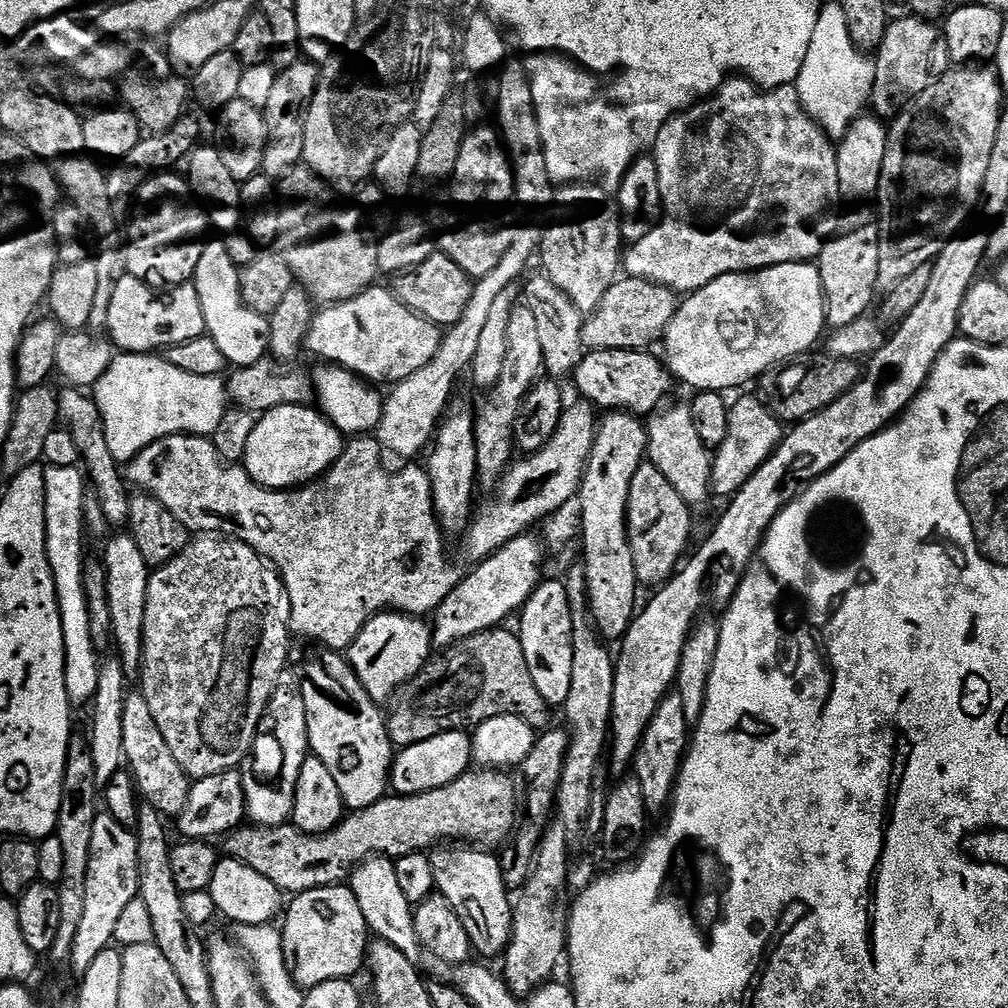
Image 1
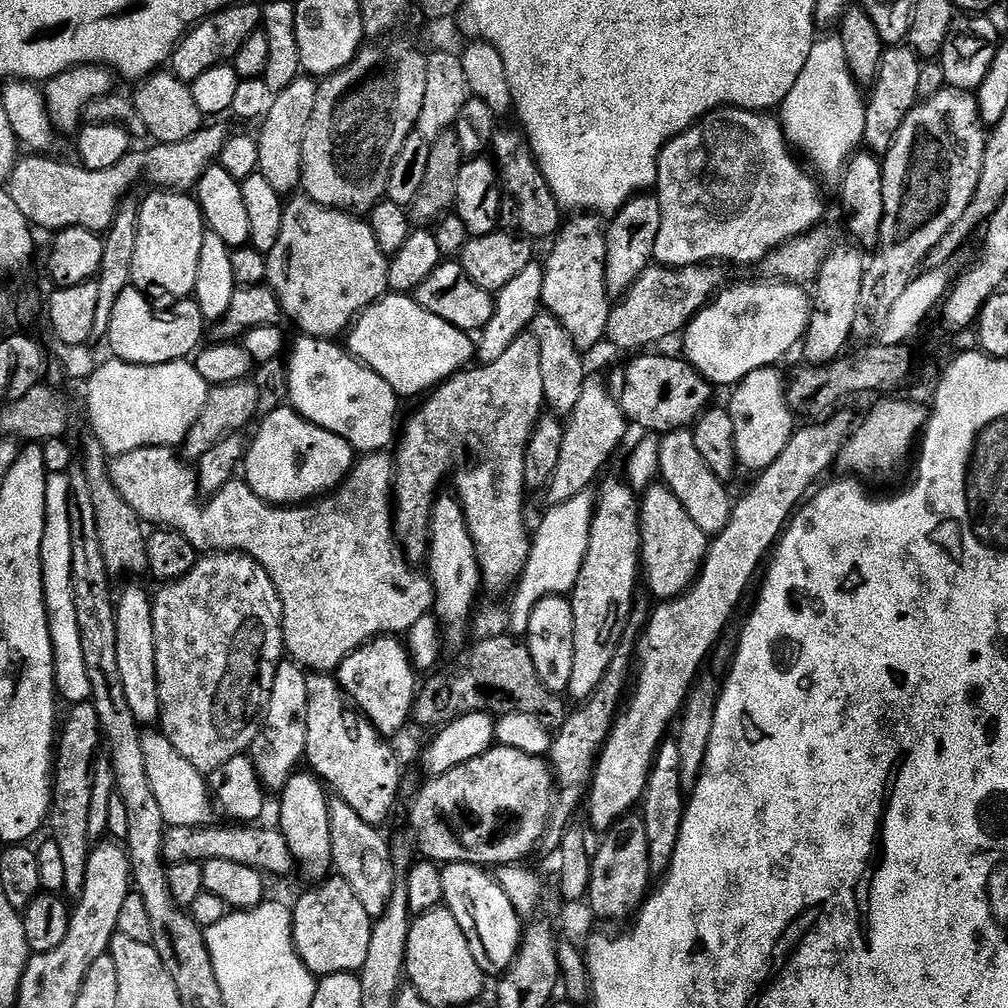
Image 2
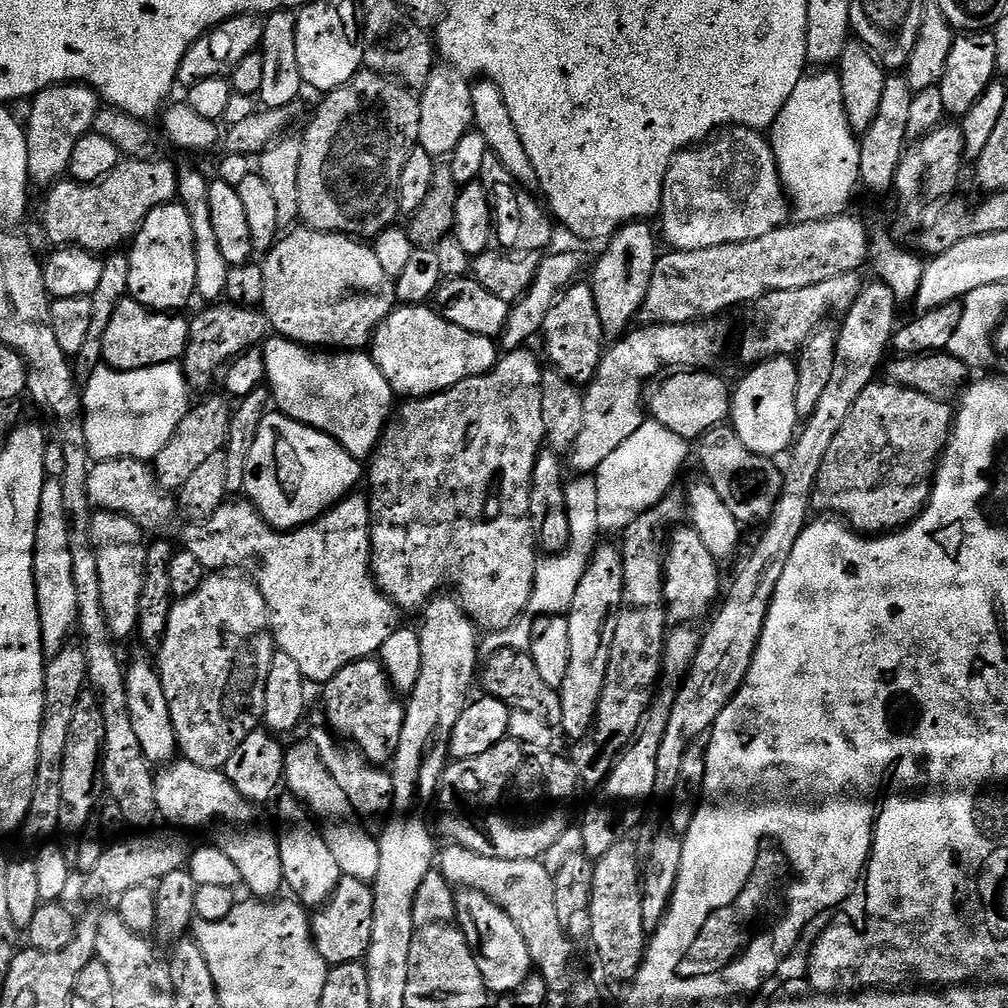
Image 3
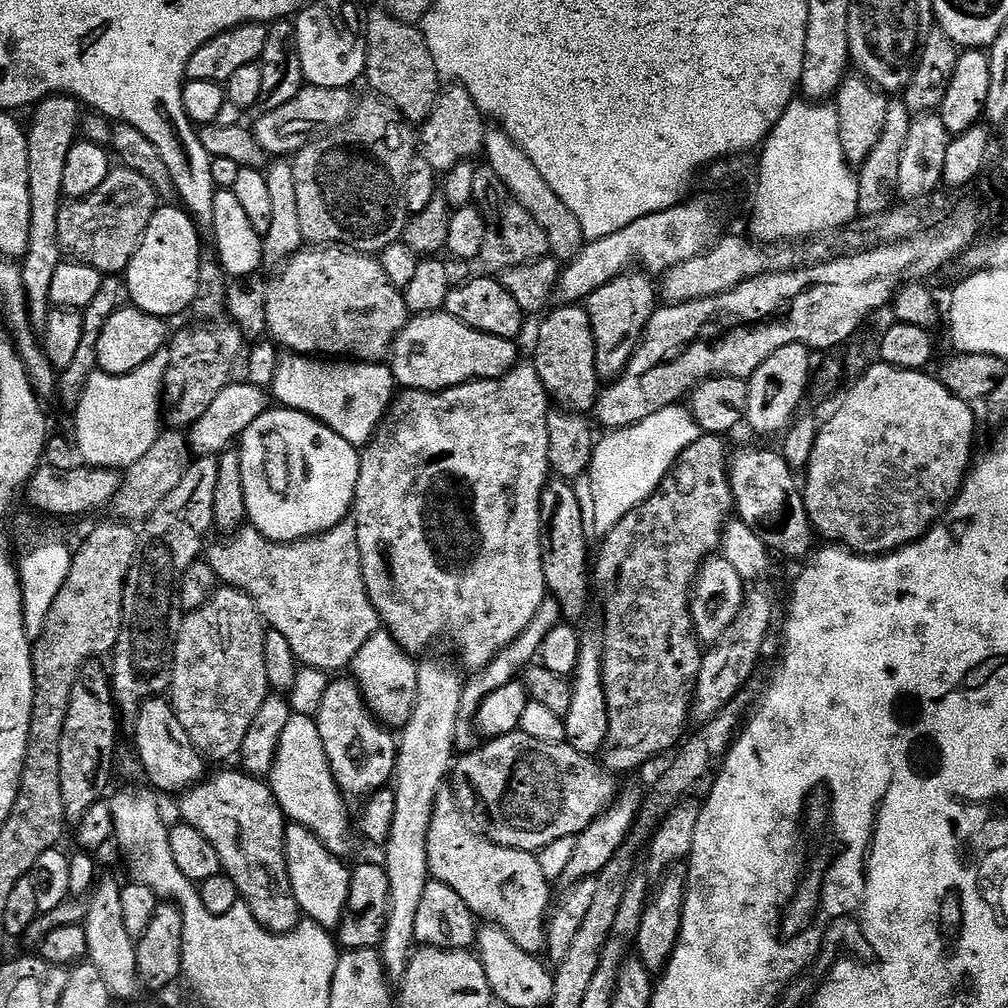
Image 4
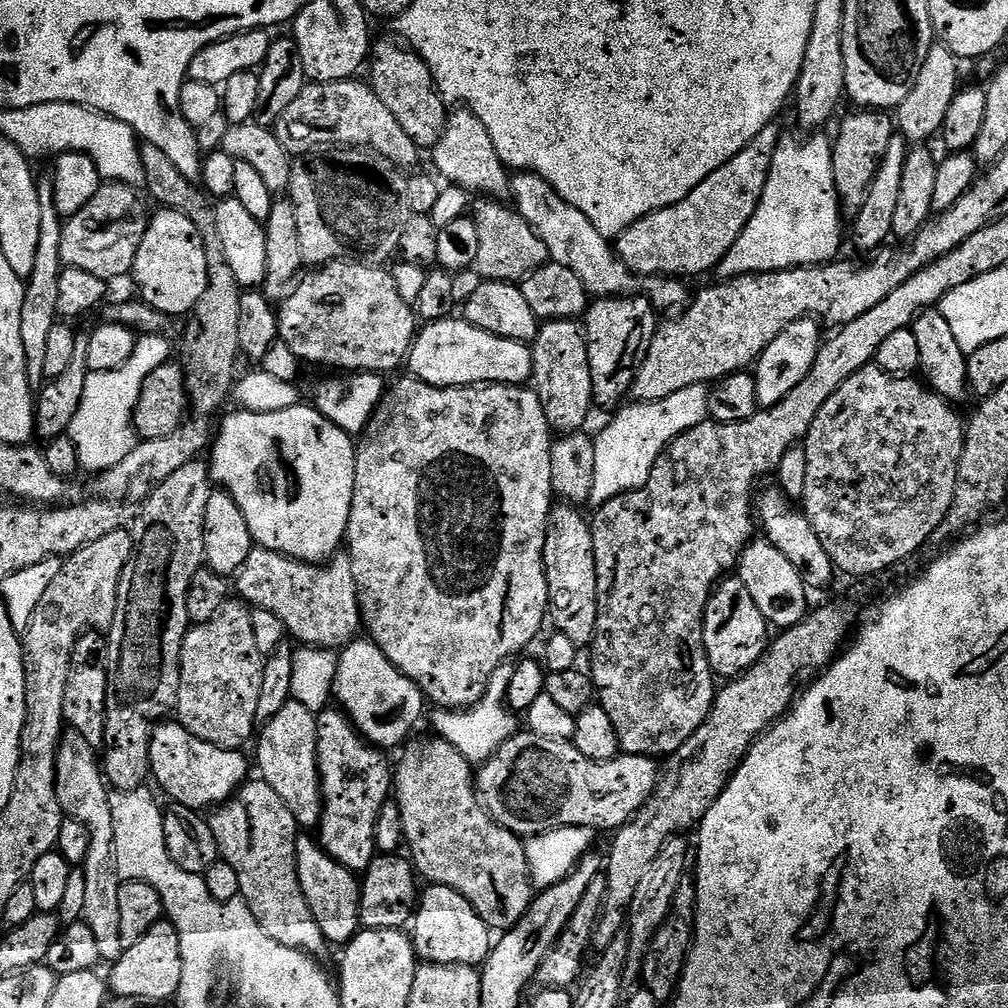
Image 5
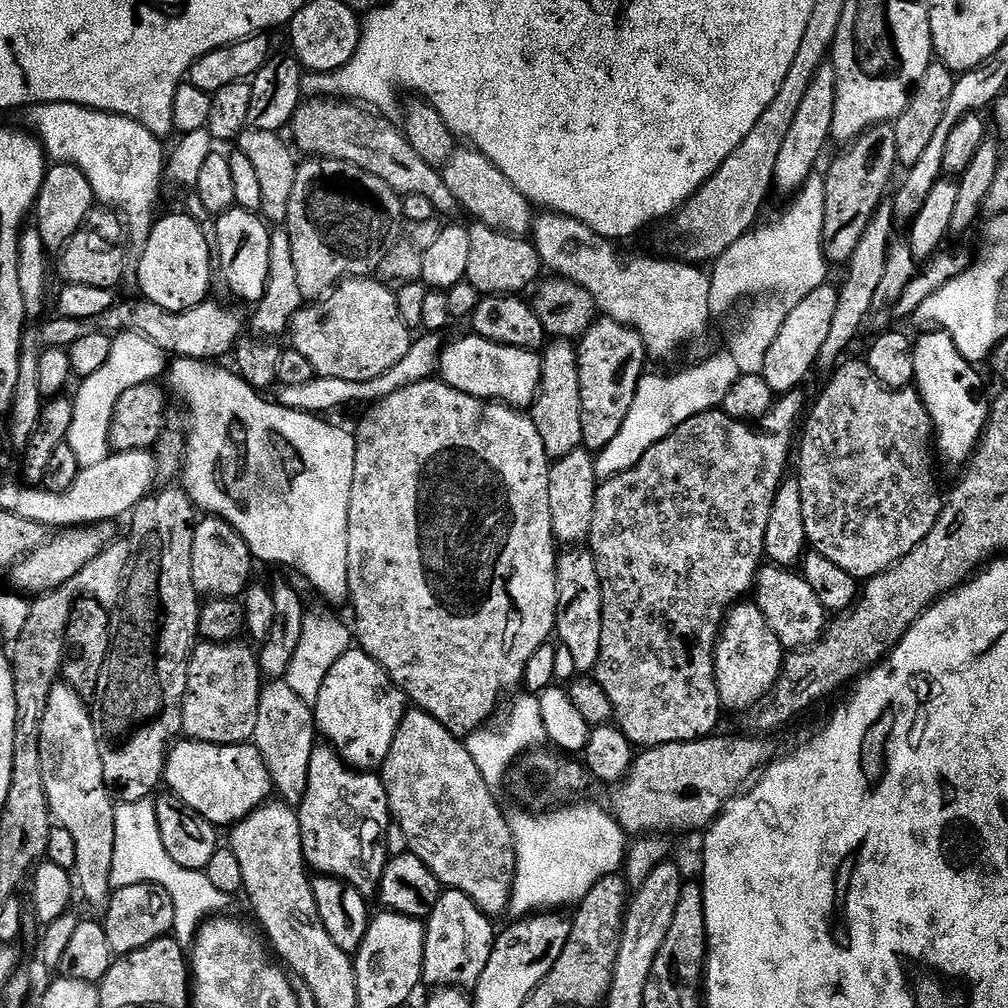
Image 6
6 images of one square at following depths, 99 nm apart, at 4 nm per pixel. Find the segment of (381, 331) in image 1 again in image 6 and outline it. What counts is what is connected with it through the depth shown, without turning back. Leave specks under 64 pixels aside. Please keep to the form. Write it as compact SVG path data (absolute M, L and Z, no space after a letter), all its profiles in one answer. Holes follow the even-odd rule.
M475 334L467 335L441 351L439 379L454 390L470 394L479 400L506 404L509 408L531 409L540 392L541 357L535 352L527 352L521 348L495 344Z

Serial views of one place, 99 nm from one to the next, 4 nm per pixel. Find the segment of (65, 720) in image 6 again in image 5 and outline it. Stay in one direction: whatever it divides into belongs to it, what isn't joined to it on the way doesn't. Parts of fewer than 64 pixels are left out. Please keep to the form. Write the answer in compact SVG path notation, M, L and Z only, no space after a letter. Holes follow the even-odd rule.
M72 734L69 737L61 743L56 756L56 793L65 817L82 822L90 834L90 852L82 865L86 874L86 910L82 920L90 926L94 939L98 941L101 961L115 962L125 949L118 930L118 890L122 881L114 846L114 818L108 801L110 788L94 750L80 736Z

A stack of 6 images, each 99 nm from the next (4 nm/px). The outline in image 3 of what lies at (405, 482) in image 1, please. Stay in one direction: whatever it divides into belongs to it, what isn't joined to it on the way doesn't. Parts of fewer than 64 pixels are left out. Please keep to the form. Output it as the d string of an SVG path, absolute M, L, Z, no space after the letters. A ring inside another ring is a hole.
M129 456L98 460L89 467L88 501L93 509L129 516L138 527L145 530L170 523L178 513L177 497L169 489L160 486L155 467L147 460L135 460ZM349 494L345 496L339 504L335 504L333 508L329 508L324 515L319 516L312 523L304 524L300 528L284 531L272 527L271 524L267 524L261 518L260 511L253 504L236 498L233 499L236 500L233 504L231 502L225 502L211 516L201 519L199 522L192 522L196 524L190 525L184 532L183 547L190 554L194 554L194 558L198 558L198 562L202 562L202 566L206 570L240 570L243 569L240 568L243 564L249 568L247 571L258 581L262 598L266 598L266 602L268 603L268 615L272 626L275 647L279 651L290 654L290 658L294 658L294 662L298 662L298 670L302 670L305 681L312 683L313 680L317 686L327 684L330 678L334 678L334 674L338 674L338 670L342 666L346 666L355 660L367 660L375 657L379 653L382 642L386 642L386 638L390 638L390 634L396 628L401 627L402 624L402 620L400 620L400 616L402 616L401 609L393 604L391 597L380 591L380 586L376 583L376 578L372 573L372 507L368 505L367 495L356 495Z

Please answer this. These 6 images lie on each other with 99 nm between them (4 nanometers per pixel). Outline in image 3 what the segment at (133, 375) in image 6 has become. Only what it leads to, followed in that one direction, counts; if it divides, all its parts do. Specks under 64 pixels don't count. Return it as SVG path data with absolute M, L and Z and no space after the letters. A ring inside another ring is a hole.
M179 363L120 372L101 366L83 385L86 446L93 461L134 458L151 461L170 442L190 407L190 385Z

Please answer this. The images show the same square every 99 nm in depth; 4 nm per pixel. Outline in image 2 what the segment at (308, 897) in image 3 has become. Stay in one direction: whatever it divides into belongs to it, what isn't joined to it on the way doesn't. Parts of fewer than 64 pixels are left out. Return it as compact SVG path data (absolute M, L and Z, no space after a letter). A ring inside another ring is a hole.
M297 770L292 773L291 778L286 782L286 786L279 789L278 796L280 796L280 824L278 823L278 830L286 838L286 842L290 846L293 861L300 863L301 860L304 863L304 872L312 879L312 882L323 881L333 871L330 810L328 809L329 789L325 787L320 777L311 771Z

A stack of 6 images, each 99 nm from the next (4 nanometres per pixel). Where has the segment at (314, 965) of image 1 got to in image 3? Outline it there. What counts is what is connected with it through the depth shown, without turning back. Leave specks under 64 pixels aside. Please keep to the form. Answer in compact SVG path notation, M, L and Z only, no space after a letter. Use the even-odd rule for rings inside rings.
M341 875L334 894L311 913L312 938L316 949L330 966L363 961L370 950L370 933L374 931L374 894L372 884L357 876Z

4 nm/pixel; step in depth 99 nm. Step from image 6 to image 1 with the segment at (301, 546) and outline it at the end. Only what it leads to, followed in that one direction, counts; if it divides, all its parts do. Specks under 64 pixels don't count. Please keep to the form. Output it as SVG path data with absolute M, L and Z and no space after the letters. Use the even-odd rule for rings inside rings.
M283 404L257 419L242 467L263 488L292 490L323 476L345 447L345 437L315 407Z

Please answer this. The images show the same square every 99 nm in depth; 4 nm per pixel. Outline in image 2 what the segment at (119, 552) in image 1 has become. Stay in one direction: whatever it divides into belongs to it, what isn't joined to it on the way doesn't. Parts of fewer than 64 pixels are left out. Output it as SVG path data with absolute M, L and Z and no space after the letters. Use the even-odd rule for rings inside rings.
M136 582L116 600L116 625L118 626L118 674L122 674L122 691L126 693L126 702L134 710L134 718L141 726L152 726L160 718L160 695L158 694L158 662L154 662L154 614L150 592L139 588Z

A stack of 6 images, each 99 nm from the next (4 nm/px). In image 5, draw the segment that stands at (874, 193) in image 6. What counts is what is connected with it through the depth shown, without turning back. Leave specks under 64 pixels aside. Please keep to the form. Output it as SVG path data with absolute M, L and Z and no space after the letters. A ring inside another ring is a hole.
M852 110L840 124L840 133L834 136L832 161L834 162L834 186L838 190L841 209L855 218L866 203L870 186L880 169L886 150L894 135L894 120L884 110Z

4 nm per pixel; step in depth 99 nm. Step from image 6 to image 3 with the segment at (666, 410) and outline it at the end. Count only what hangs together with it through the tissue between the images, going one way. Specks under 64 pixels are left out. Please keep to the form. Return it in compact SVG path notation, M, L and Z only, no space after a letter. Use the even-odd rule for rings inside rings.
M651 418L626 438L594 473L598 486L598 526L601 533L621 533L640 513L653 508L669 495L688 456L688 448L689 441L683 436Z

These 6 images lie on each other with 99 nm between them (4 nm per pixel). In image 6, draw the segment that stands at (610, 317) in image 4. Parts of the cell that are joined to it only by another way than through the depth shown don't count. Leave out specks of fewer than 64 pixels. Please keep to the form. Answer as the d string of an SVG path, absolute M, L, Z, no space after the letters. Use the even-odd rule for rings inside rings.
M597 319L576 348L578 386L582 386L583 447L593 454L610 445L622 429L633 405L639 380L645 375L646 353L642 338L630 326L617 320Z

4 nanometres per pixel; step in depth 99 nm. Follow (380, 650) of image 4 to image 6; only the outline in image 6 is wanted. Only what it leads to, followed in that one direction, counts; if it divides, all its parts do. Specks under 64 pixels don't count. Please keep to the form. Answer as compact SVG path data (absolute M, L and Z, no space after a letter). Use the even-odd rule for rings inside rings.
M350 650L342 654L342 658L338 658L334 666L330 666L330 674L326 674L314 705L317 733L344 759L348 767L356 769L357 772L375 773L382 768L387 755L390 754L390 748L394 745L395 735L405 713L404 689L399 688L389 678L386 670L382 670L372 658L359 650Z

